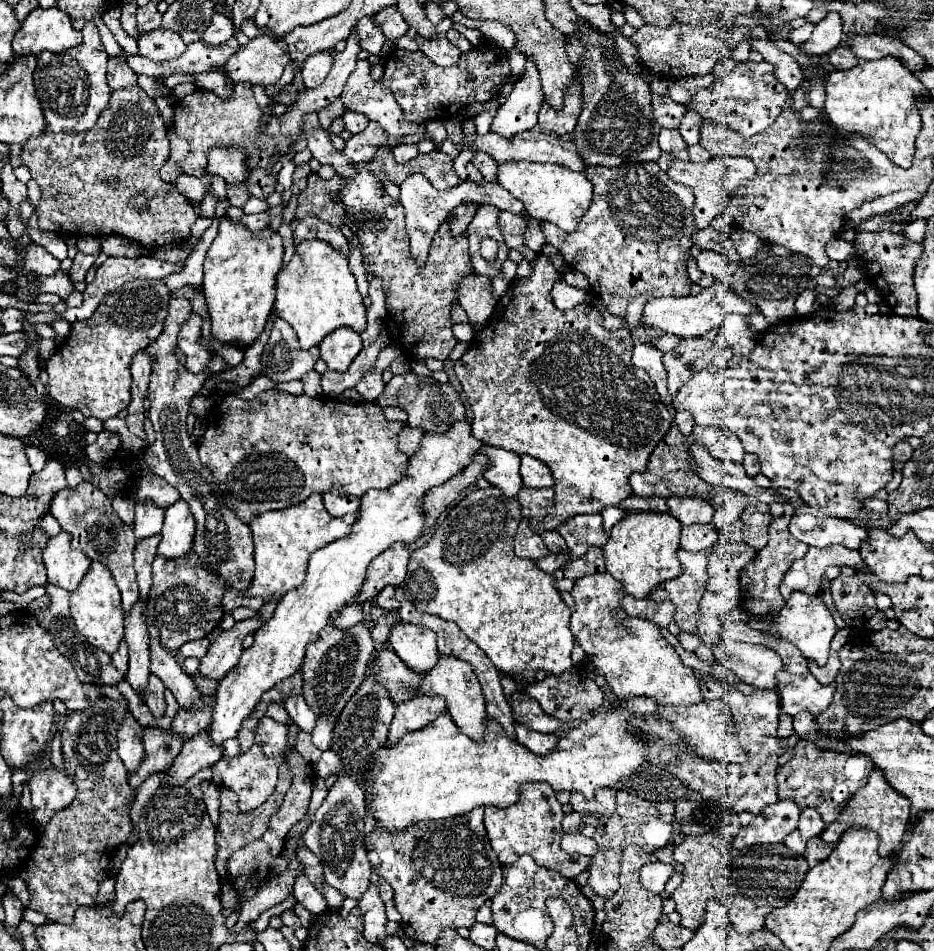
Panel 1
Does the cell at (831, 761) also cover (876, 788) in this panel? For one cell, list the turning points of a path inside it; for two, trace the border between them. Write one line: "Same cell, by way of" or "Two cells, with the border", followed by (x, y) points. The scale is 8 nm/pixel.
Two cells, with the border (827, 825), (832, 824), (832, 822), (839, 818), (844, 806), (852, 799), (858, 788), (865, 786), (868, 776), (875, 769)

